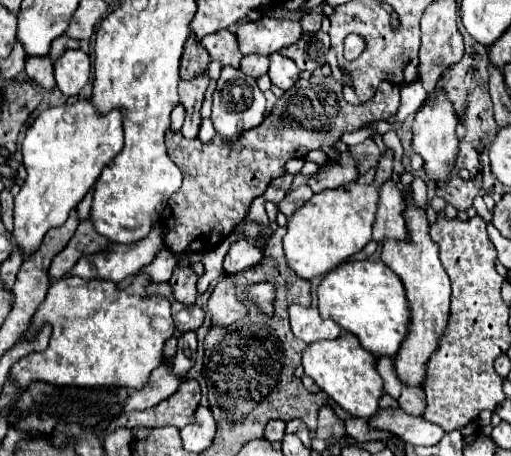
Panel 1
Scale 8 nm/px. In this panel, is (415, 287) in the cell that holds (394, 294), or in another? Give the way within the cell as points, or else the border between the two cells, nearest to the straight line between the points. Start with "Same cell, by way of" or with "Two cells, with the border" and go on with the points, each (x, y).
Two cells, with the border (380, 261), (390, 267), (402, 280), (410, 314), (408, 334), (393, 358)

